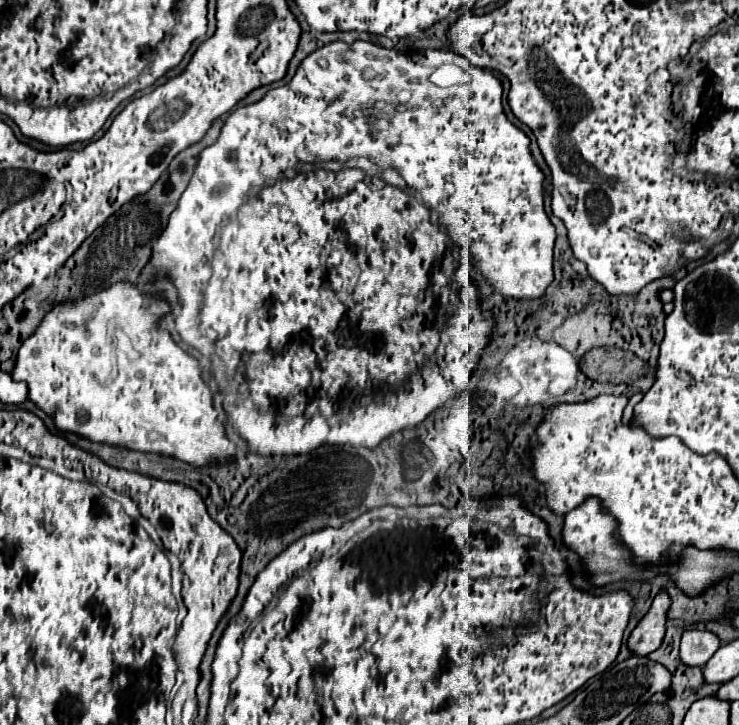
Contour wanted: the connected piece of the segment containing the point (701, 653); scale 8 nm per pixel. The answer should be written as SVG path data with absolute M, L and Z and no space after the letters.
M684 631L682 645L680 645L680 657L690 667L702 665L702 663L708 663L720 645L719 638L710 631Z

